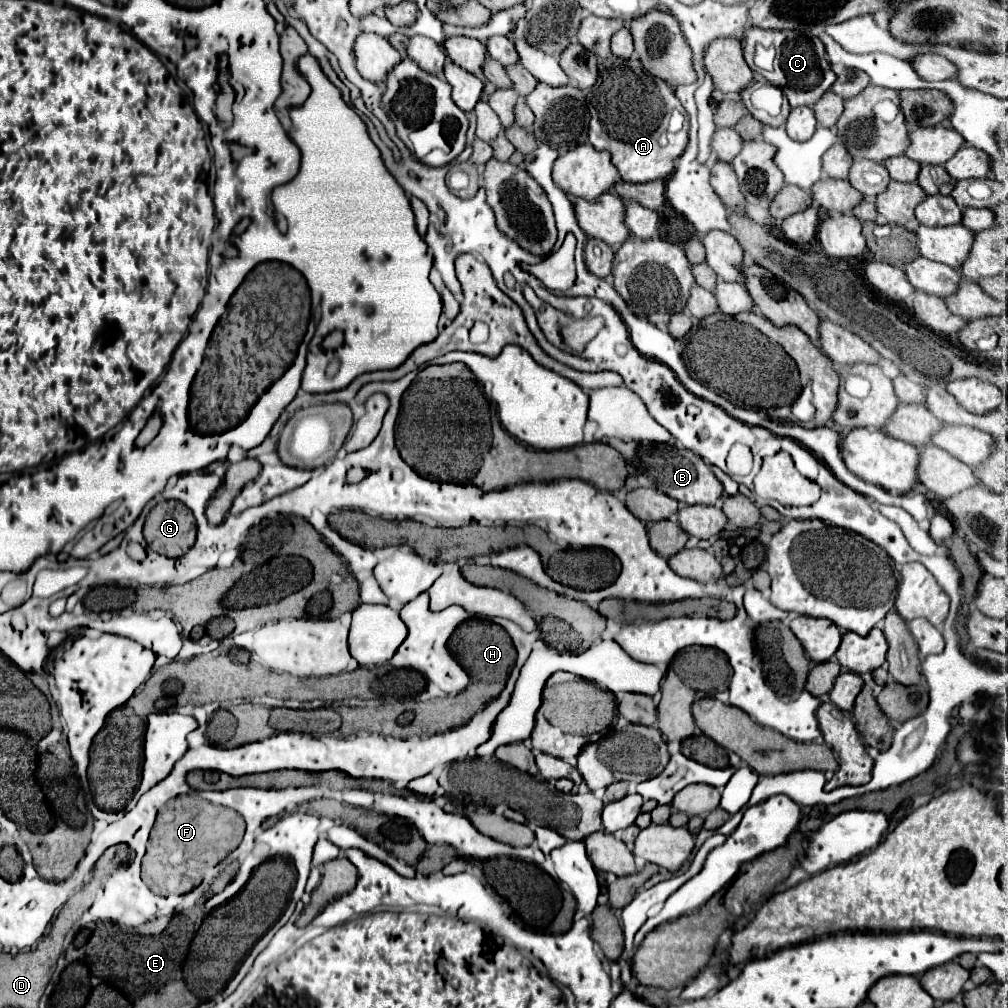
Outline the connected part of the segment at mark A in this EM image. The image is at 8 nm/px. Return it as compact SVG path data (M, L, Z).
M609 56L609 58L601 60L597 82L591 86L591 90L587 94L587 108L591 112L589 142L597 150L609 150L611 152L611 160L625 182L637 184L637 182L649 182L653 178L665 180L665 178L669 178L669 174L673 174L673 162L675 162L677 154L681 154L681 150L685 150L689 122L685 120L681 132L675 132L675 134L669 134L663 128L663 120L673 108L677 108L683 114L685 114L685 110L681 108L677 96L673 94L673 88L667 86L661 78L655 78L653 74L649 74L637 58L625 60L625 58Z

